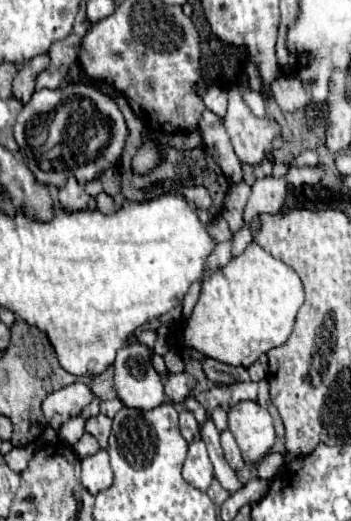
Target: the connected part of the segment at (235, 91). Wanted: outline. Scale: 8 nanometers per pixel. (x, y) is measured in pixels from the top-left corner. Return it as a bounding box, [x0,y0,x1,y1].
[224,85,280,165]

